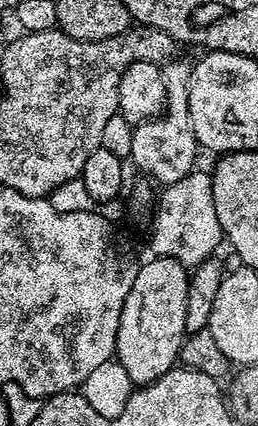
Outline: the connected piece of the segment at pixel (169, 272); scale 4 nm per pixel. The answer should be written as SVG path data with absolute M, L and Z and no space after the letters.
M157 256L149 259L149 262L139 263L140 271L138 276L134 276L134 288L130 288L130 296L126 296L114 355L137 387L158 381L177 365L180 346L186 337L189 271L176 259Z

